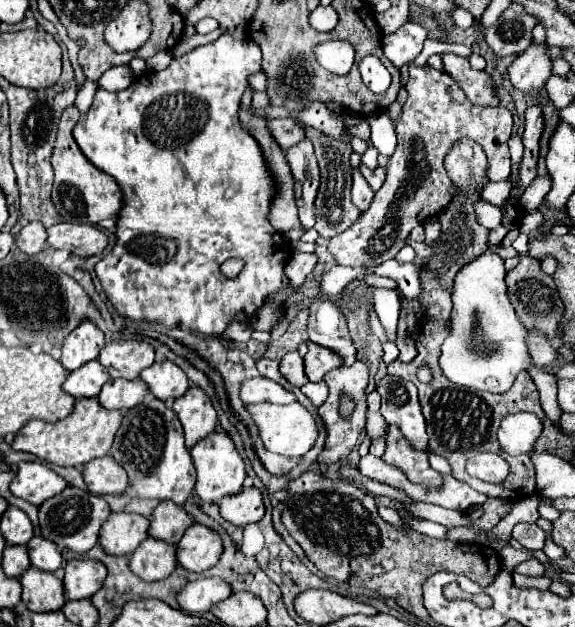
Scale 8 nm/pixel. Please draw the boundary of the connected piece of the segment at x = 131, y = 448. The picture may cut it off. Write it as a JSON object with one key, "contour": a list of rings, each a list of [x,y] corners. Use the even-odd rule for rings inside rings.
{"contour":[[[148,398],[126,412],[110,454],[126,468],[130,492],[140,498],[172,500],[176,504],[184,504],[184,500],[194,490],[196,468],[184,444],[182,424],[176,418],[176,412],[158,398]]]}

